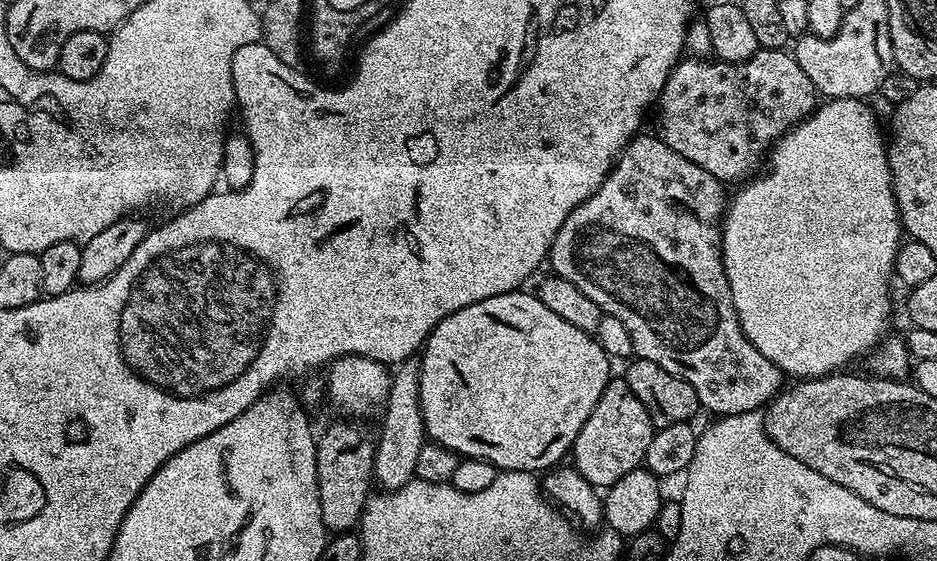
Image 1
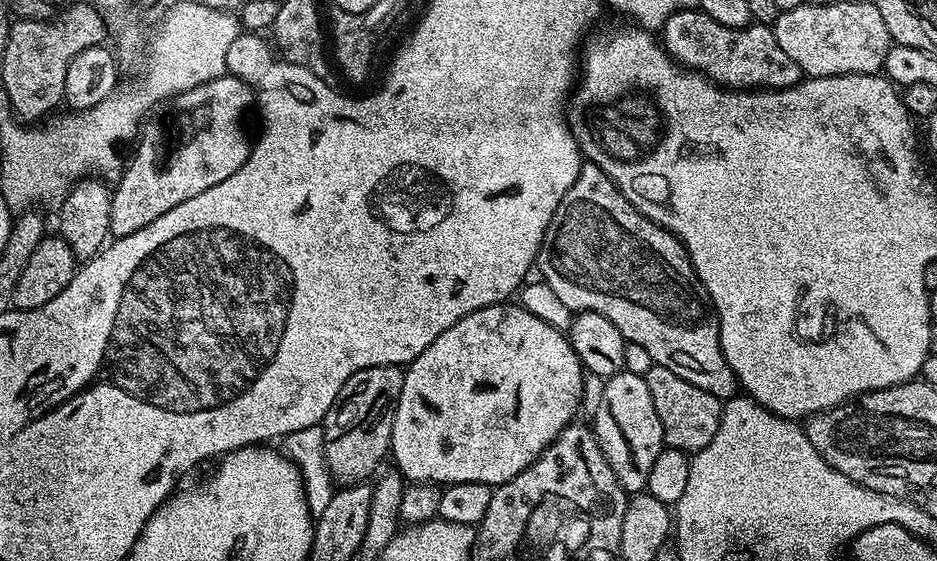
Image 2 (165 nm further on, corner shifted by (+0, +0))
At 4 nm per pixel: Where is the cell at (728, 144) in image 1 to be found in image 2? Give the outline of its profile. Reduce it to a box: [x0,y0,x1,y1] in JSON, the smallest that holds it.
[662,7,802,88]

